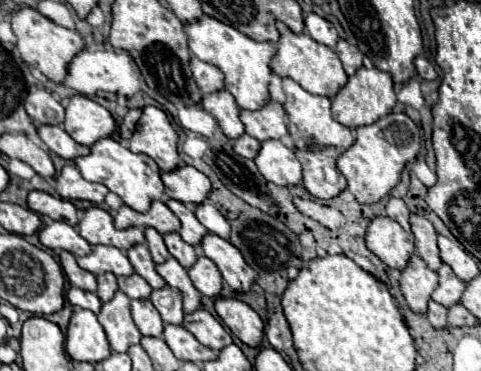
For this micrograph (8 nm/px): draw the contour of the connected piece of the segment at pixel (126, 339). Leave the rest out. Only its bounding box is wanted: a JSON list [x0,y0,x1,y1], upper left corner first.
[97,291,141,353]

